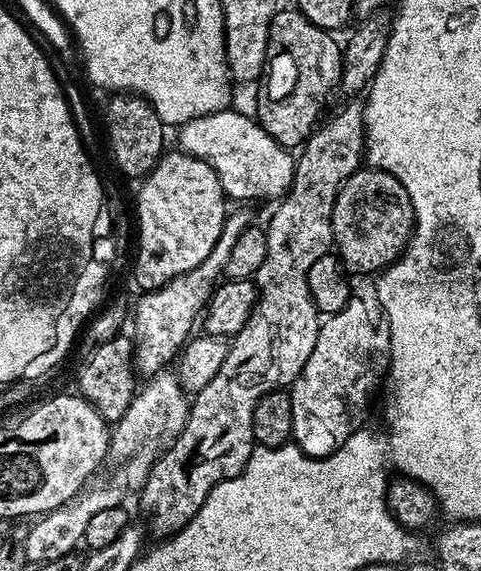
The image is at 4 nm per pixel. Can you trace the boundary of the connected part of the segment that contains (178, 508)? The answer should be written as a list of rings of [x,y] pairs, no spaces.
[[[361,101],[340,107],[306,139],[300,150],[302,155],[297,155],[290,191],[273,207],[274,215],[264,226],[267,252],[264,262],[252,277],[258,299],[254,301],[250,318],[229,343],[224,364],[220,364],[220,372],[216,372],[216,376],[212,376],[212,380],[204,384],[199,394],[193,395],[184,428],[159,454],[140,491],[142,506],[150,513],[150,530],[155,534],[155,539],[165,540],[171,534],[180,533],[188,520],[192,520],[192,516],[200,512],[204,500],[208,500],[208,492],[212,492],[216,484],[232,480],[244,472],[256,445],[252,436],[252,412],[256,412],[256,404],[269,390],[293,386],[304,364],[308,364],[308,356],[312,356],[316,348],[320,315],[312,300],[312,292],[308,292],[306,273],[308,268],[312,268],[312,264],[316,264],[316,260],[320,260],[320,256],[331,253],[334,241],[332,208],[336,204],[338,189],[342,187],[342,181],[352,176],[363,161],[366,149],[363,109]]]

